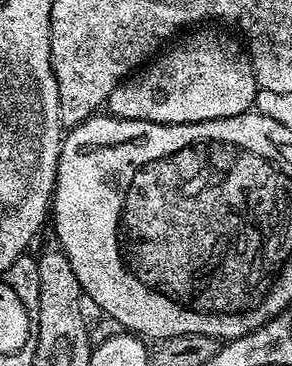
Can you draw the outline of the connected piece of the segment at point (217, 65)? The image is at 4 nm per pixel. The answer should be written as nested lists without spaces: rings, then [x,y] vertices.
[[[199,26],[175,43],[167,53],[156,55],[146,67],[128,76],[111,91],[105,105],[110,115],[122,120],[148,120],[158,124],[196,124],[252,111],[257,85],[251,57],[241,50],[240,41],[230,31],[219,26]]]

